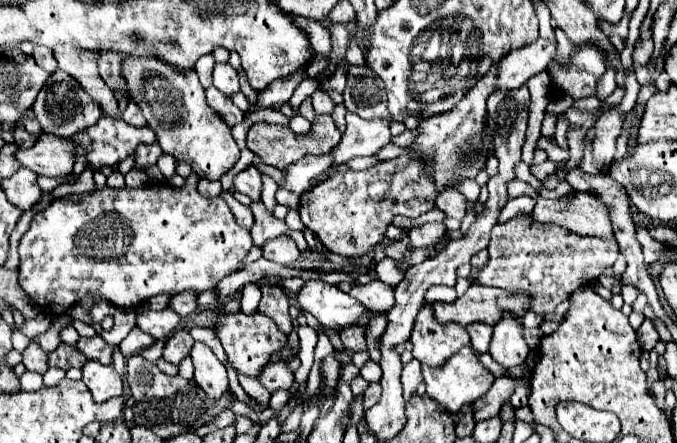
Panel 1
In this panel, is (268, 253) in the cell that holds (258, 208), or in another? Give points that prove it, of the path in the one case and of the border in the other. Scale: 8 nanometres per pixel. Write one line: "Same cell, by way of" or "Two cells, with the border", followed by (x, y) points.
Two cells, with the border (262, 248), (267, 241), (275, 239), (275, 237), (289, 235), (298, 245), (301, 257)

